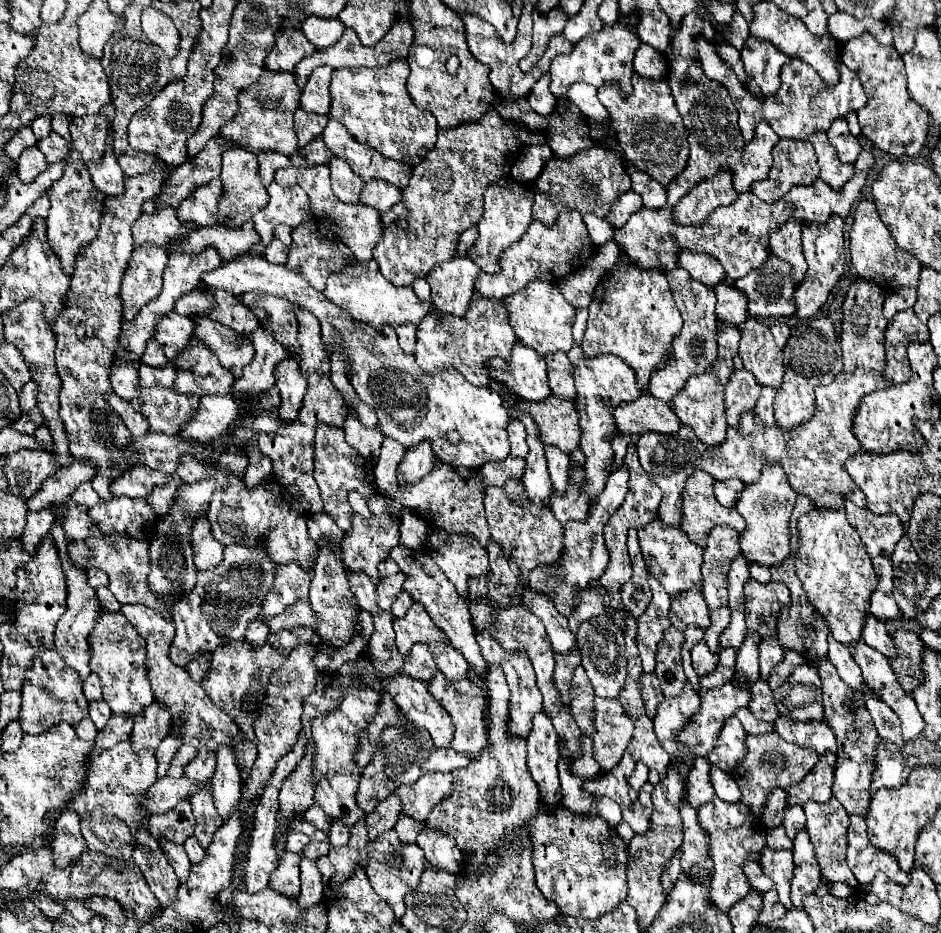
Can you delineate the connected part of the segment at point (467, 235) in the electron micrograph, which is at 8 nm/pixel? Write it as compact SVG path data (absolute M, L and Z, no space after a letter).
M467 228L465 232L461 232L461 236L457 238L457 246L455 246L455 258L457 256L465 256L467 248L473 246L473 238L477 236L477 228Z

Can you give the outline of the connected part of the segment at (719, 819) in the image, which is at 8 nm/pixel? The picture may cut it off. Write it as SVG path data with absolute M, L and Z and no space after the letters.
M719 798L703 804L699 808L699 824L709 832L711 838L711 858L715 864L715 874L711 880L711 902L717 904L721 910L729 910L737 900L741 900L751 888L749 880L745 880L745 872L741 872L741 864L745 860L761 860L761 852L765 848L765 832L767 828L753 818L745 804L733 802L725 804Z

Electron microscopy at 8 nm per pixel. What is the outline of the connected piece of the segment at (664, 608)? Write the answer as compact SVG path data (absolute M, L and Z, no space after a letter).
M649 572L649 586L653 592L651 604L647 606L647 612L643 612L637 618L637 648L643 660L643 670L653 672L655 668L655 654L657 654L657 644L663 640L665 628L671 628L669 620L669 609L671 604L670 596L665 592L661 582Z

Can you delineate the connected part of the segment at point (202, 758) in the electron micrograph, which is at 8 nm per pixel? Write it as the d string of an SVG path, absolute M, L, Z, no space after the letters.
M197 752L195 760L185 766L185 776L195 784L207 784L215 772L215 756L213 752Z

